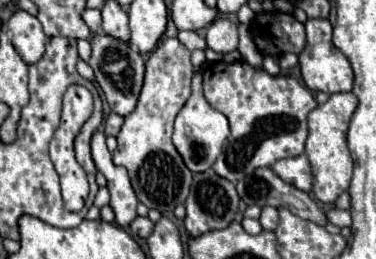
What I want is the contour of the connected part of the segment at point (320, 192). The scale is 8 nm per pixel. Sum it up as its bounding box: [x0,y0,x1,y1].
[306,93,358,203]

